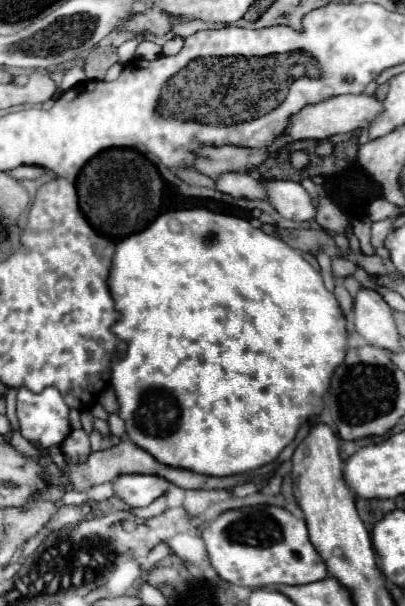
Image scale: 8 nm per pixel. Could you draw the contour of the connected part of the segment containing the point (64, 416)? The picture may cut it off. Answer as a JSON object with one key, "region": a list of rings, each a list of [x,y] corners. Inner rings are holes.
{"region":[[[18,388],[18,422],[20,434],[42,448],[60,446],[70,434],[70,408],[56,388],[46,388],[34,394],[28,388]]]}

